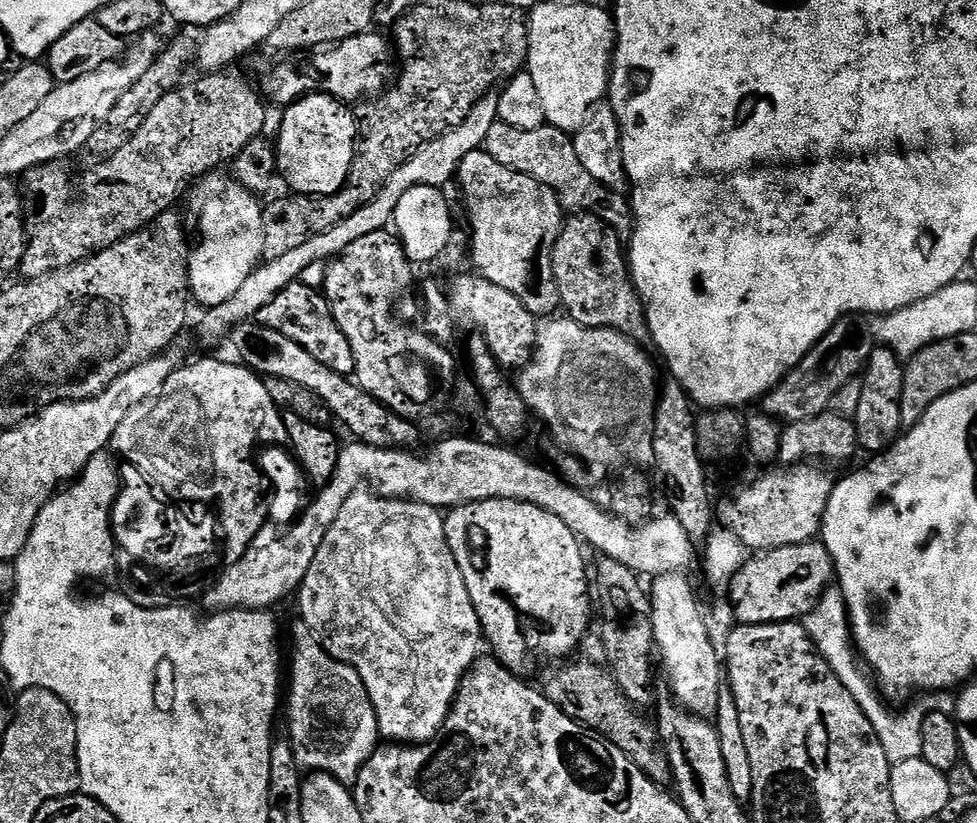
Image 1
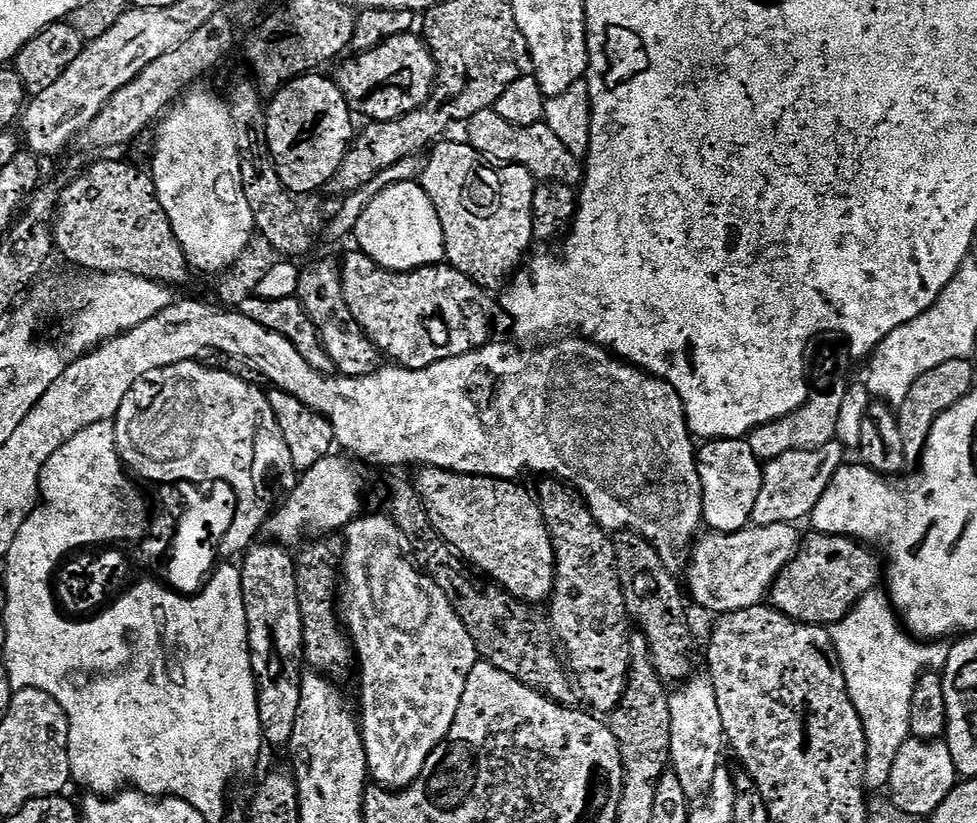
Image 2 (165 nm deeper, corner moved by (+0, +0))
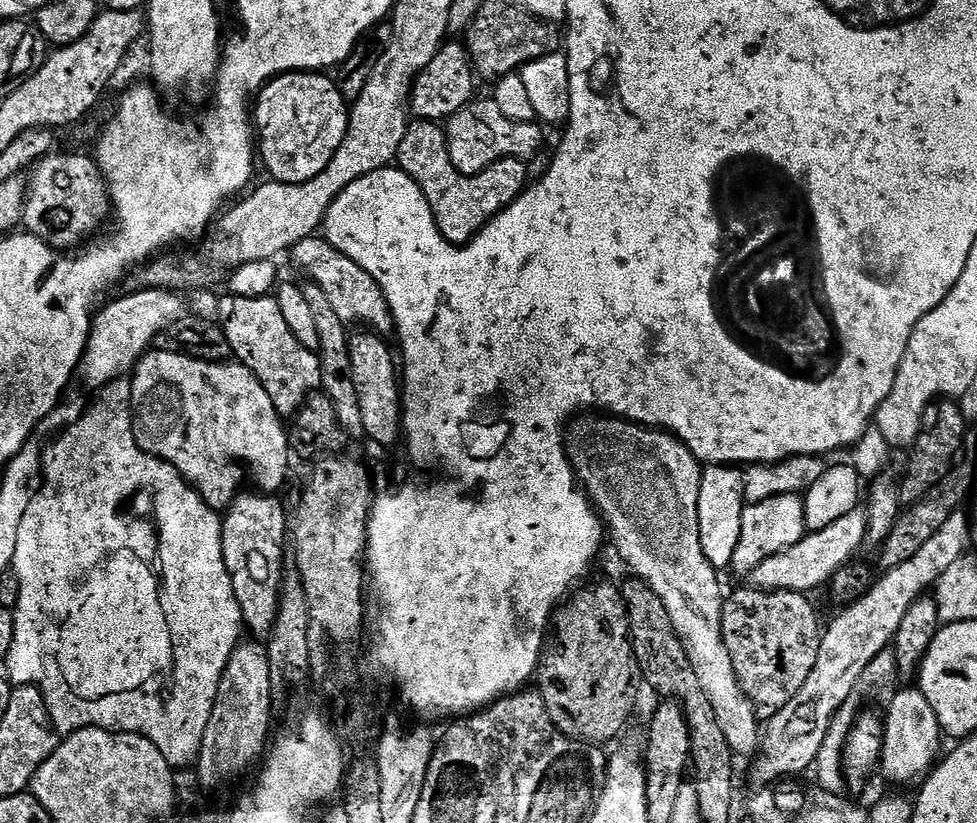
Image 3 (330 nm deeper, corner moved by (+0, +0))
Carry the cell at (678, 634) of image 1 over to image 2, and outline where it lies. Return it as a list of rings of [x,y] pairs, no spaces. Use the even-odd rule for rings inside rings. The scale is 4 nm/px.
[[[693,675],[679,685],[677,692],[669,695],[670,702],[670,764],[689,801],[696,802],[707,796],[717,768],[722,764],[722,750],[726,746],[722,714],[718,714],[718,698],[714,698],[714,686],[707,675]]]

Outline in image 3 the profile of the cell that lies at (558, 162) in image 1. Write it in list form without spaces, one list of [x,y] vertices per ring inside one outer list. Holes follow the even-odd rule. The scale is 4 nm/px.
[[[473,99],[472,103],[458,110],[446,121],[448,153],[458,171],[467,176],[476,176],[507,156],[527,161],[543,149],[540,147],[544,144],[545,129],[539,123],[508,120],[506,114],[498,110],[495,99],[480,99]]]

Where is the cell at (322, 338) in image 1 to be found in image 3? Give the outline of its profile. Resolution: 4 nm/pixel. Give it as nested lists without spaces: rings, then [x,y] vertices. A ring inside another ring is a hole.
[[[225,294],[216,308],[216,316],[220,319],[218,327],[224,331],[226,342],[232,348],[232,356],[256,375],[282,418],[295,416],[309,396],[321,391],[320,357],[291,332],[275,295],[246,298]]]

